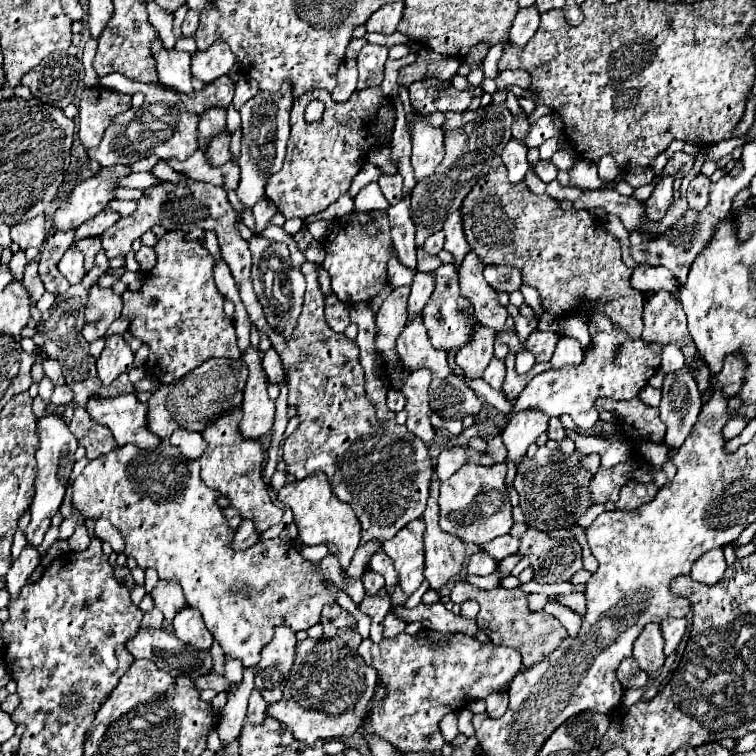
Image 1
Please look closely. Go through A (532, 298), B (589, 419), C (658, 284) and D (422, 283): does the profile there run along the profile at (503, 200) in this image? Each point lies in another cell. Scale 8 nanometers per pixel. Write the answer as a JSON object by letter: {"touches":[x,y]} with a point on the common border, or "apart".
{"A":{"touches":[538,293]},"B":{"touches":[615,324]},"C":{"touches":[633,287]},"D":"apart"}

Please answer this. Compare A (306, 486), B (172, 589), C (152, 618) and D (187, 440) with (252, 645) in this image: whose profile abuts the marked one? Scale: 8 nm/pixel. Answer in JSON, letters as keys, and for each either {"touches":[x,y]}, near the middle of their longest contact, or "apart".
{"A":{"touches":[338,560]},"B":{"touches":[179,584]},"C":"apart","D":{"touches":[180,451]}}

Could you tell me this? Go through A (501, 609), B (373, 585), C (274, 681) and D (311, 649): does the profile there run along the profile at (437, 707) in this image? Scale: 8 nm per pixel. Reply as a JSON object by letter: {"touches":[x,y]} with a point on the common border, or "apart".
{"A":{"touches":[510,647]},"B":"apart","C":"apart","D":{"touches":[366,662]}}

